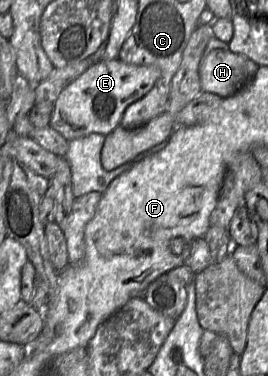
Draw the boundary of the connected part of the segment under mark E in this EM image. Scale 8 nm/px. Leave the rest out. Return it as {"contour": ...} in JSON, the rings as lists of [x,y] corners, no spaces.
{"contour":[[[99,60],[71,82],[57,97],[49,126],[68,141],[92,133],[104,136],[120,125],[122,115],[133,102],[145,96],[161,76],[153,65],[133,65],[121,61]]]}

